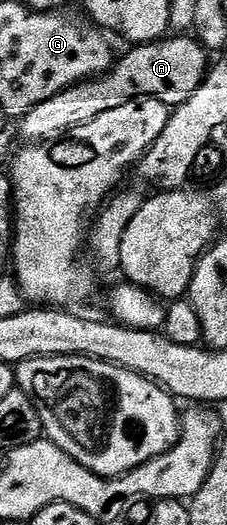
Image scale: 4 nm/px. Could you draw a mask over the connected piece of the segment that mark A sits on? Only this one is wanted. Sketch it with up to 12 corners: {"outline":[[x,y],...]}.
{"outline":[[197,38],[131,46],[103,75],[21,116],[34,145],[152,97],[171,109],[206,78]]}

